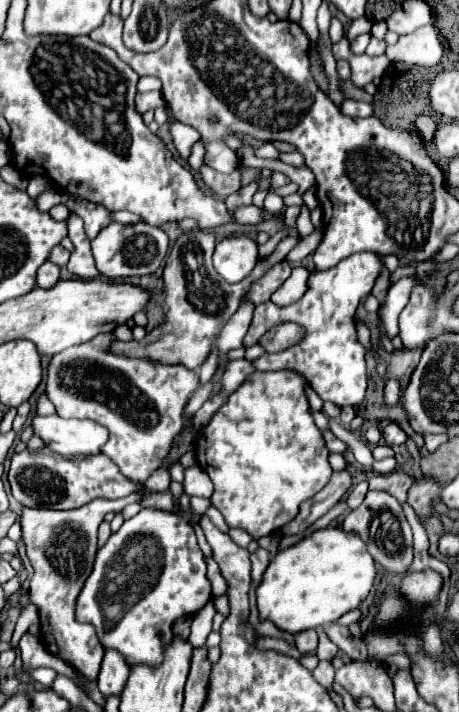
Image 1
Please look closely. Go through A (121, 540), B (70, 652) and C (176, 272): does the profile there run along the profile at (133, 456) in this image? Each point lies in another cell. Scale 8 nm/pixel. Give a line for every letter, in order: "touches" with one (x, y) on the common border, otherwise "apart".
A: apart
B: touches (164, 460)
C: touches (152, 358)

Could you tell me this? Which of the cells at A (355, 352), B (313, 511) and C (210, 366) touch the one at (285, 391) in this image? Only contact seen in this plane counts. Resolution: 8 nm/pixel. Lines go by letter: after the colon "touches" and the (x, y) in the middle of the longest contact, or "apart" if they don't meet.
A: touches (284, 369)
B: touches (307, 500)
C: apart

